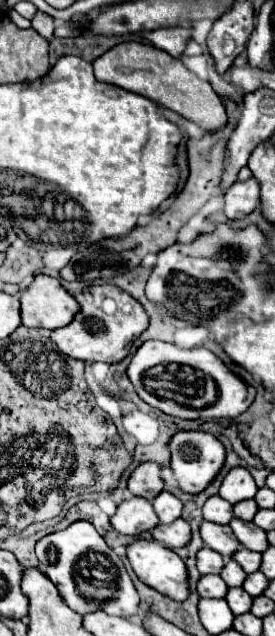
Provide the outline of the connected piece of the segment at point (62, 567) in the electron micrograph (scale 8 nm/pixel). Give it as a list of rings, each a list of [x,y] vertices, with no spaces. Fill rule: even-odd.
[[[75,521],[75,525],[69,525],[63,531],[45,535],[37,543],[37,559],[39,559],[39,571],[47,575],[59,589],[65,603],[85,615],[93,613],[99,607],[109,615],[119,617],[133,617],[139,609],[139,595],[133,587],[133,581],[123,565],[123,561],[107,547],[103,537],[95,531],[95,527],[87,521]],[[97,591],[111,591],[111,599],[105,603],[97,601]]]

